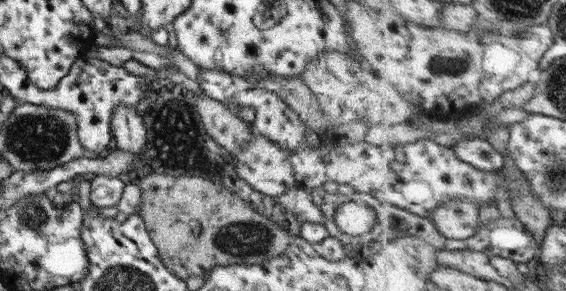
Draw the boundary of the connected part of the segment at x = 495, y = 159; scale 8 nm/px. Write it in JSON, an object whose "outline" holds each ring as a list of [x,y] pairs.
{"outline":[[[480,135],[468,136],[452,148],[464,163],[475,165],[484,172],[503,171],[507,164],[507,158],[486,137]]]}

